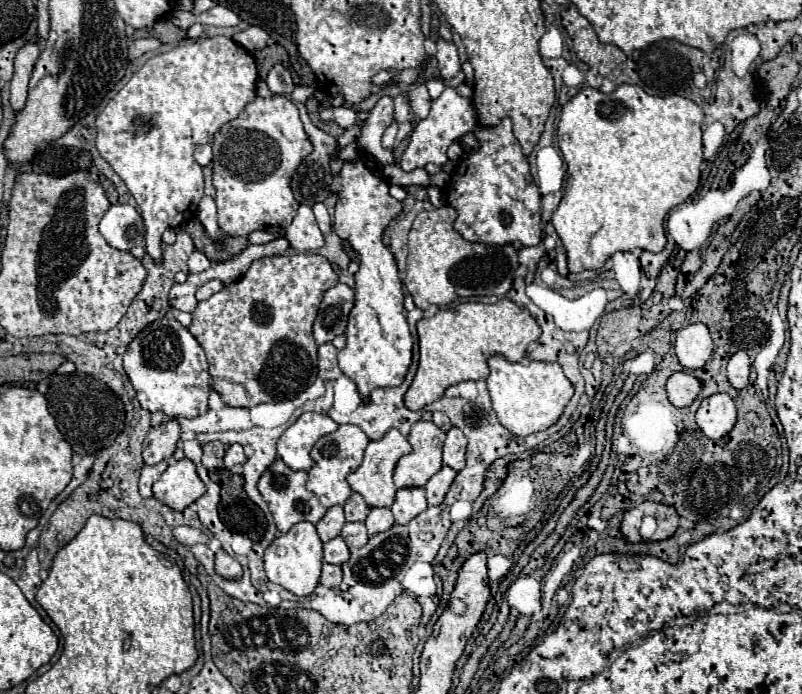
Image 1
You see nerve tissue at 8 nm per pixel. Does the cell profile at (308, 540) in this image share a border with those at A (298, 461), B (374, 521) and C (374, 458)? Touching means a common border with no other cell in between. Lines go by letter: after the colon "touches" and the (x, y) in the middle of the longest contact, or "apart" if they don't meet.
A: apart
B: apart
C: apart

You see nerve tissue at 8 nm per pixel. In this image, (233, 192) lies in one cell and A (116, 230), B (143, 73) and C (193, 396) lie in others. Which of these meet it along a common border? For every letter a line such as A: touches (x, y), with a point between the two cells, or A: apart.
A: apart
B: touches (233, 119)
C: apart

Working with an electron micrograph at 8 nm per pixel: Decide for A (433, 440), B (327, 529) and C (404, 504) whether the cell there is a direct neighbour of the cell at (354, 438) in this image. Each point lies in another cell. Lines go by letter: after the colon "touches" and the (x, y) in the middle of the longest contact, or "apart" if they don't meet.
A: apart
B: touches (335, 505)
C: apart

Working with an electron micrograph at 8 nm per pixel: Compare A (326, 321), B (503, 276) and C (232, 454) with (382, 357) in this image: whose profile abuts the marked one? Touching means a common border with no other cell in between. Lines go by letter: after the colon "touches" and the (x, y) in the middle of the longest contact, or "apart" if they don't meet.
A: touches (349, 311)
B: touches (403, 286)
C: apart

